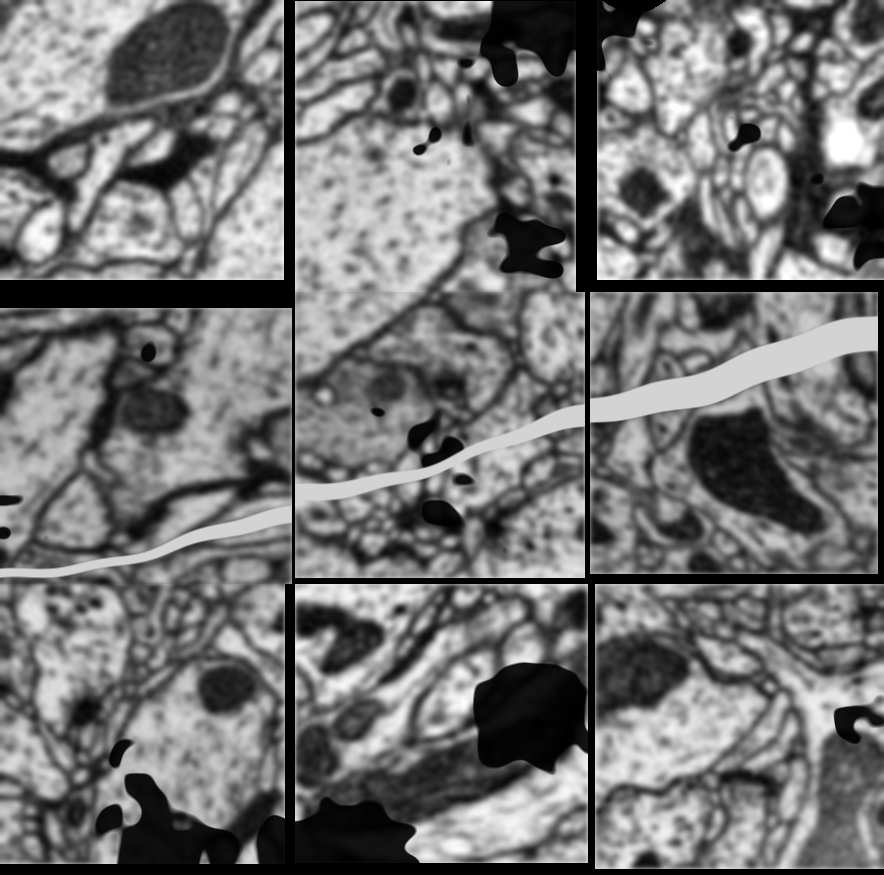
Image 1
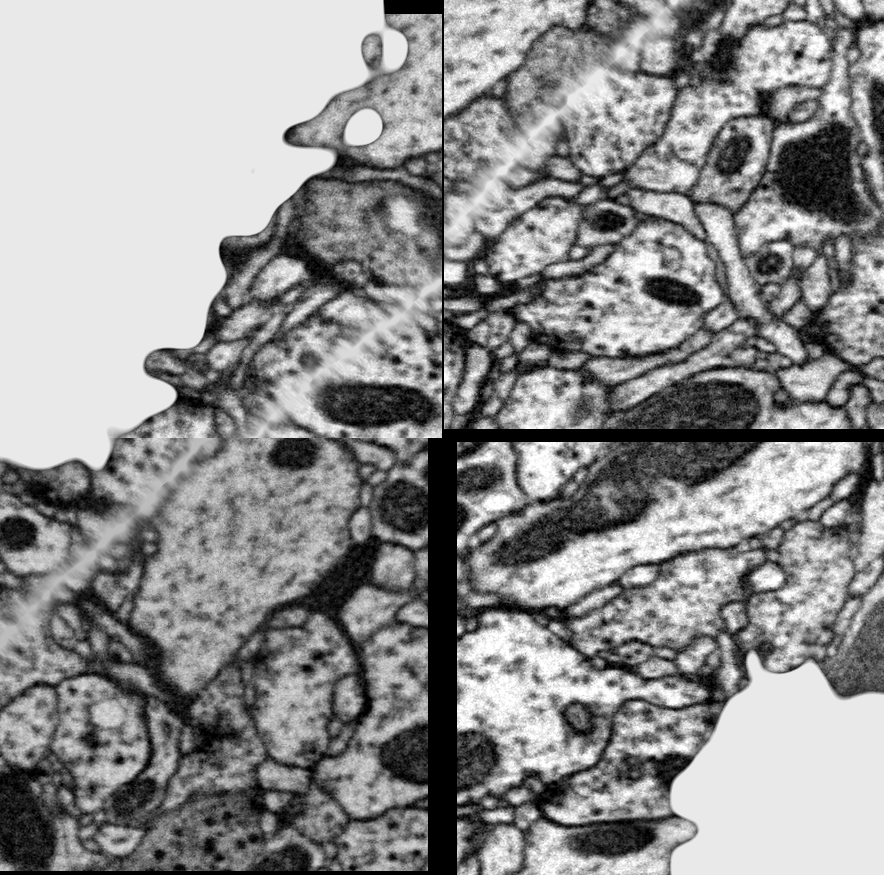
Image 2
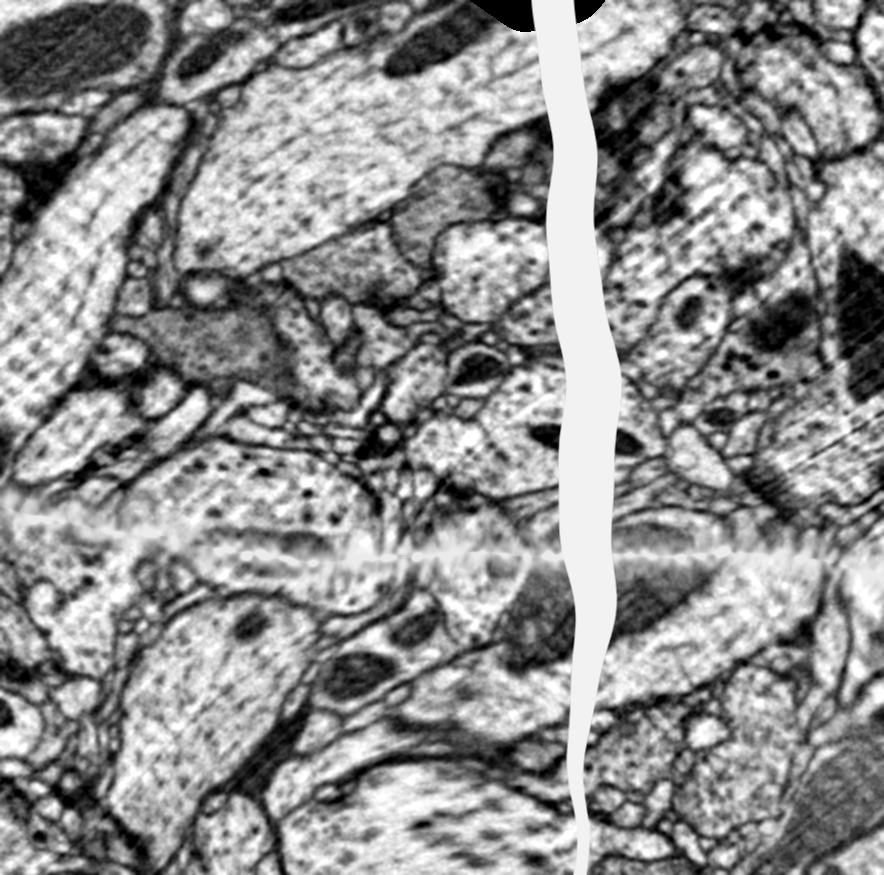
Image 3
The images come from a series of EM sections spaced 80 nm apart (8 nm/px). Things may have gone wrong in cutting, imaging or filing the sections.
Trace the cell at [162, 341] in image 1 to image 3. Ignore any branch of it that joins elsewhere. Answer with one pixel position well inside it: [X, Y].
[135, 299]

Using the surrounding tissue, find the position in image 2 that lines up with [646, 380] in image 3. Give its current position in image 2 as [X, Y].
[700, 222]

